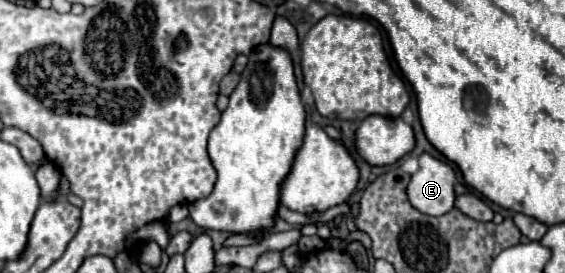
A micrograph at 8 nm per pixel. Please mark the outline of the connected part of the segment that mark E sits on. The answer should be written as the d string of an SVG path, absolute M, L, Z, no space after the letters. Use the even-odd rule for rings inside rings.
M420 155L420 169L408 183L410 203L426 215L444 215L454 207L454 169L428 155Z

